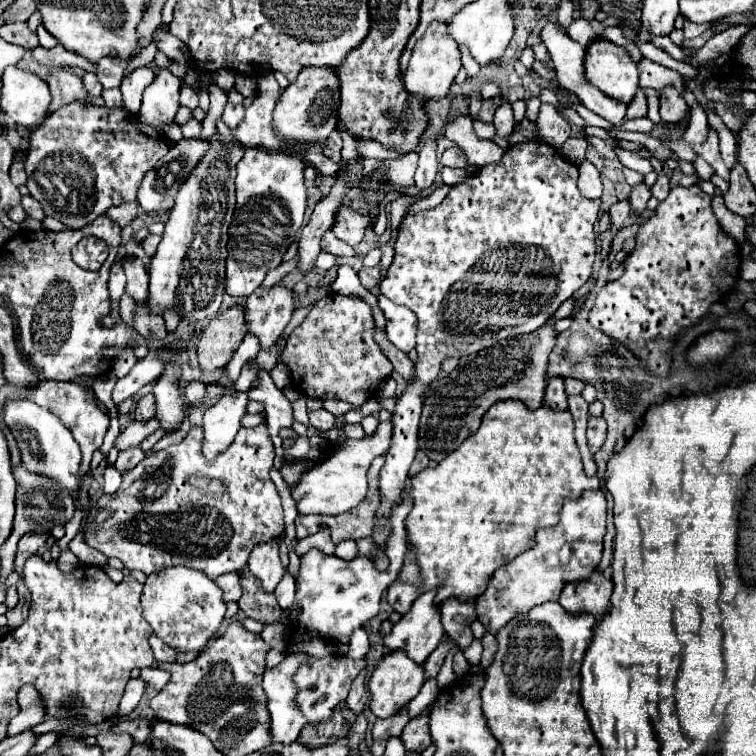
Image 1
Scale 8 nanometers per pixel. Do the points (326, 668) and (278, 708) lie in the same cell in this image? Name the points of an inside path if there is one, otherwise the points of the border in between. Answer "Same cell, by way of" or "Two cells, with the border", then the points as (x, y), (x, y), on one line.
Two cells, with the border (306, 724), (307, 718), (296, 702), (297, 686), (296, 682), (293, 681), (293, 677), (297, 669), (300, 669), (300, 666), (308, 660), (308, 656)

